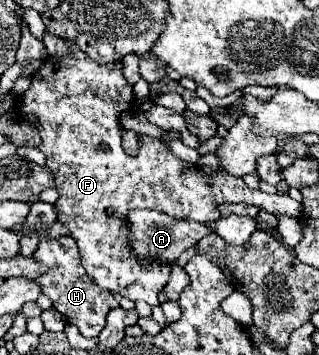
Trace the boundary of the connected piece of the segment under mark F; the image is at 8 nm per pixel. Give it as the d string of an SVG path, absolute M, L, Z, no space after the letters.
M71 43L69 47L73 49L71 57L63 61L45 61L43 67L35 71L31 87L19 99L17 115L39 129L39 151L47 155L47 167L53 173L55 189L59 191L59 201L55 203L59 211L59 221L69 227L73 239L79 245L83 267L97 281L97 285L105 287L111 293L121 293L131 301L145 301L151 307L161 305L159 291L165 287L171 267L145 267L145 263L133 263L133 257L129 255L129 251L125 251L125 239L121 239L121 219L125 219L125 213L129 213L131 209L157 209L179 219L193 219L197 223L217 221L221 217L217 207L223 203L257 205L267 213L285 217L299 217L303 213L303 205L289 195L249 191L241 177L221 175L221 171L215 171L213 175L197 171L195 165L177 159L171 151L165 149L159 139L153 137L141 137L141 149L137 157L125 155L121 149L123 127L119 123L119 115L123 111L135 109L137 101L133 97L133 87L127 85L121 73L121 63L117 61L111 65L97 65L83 51L79 51L75 43Z

